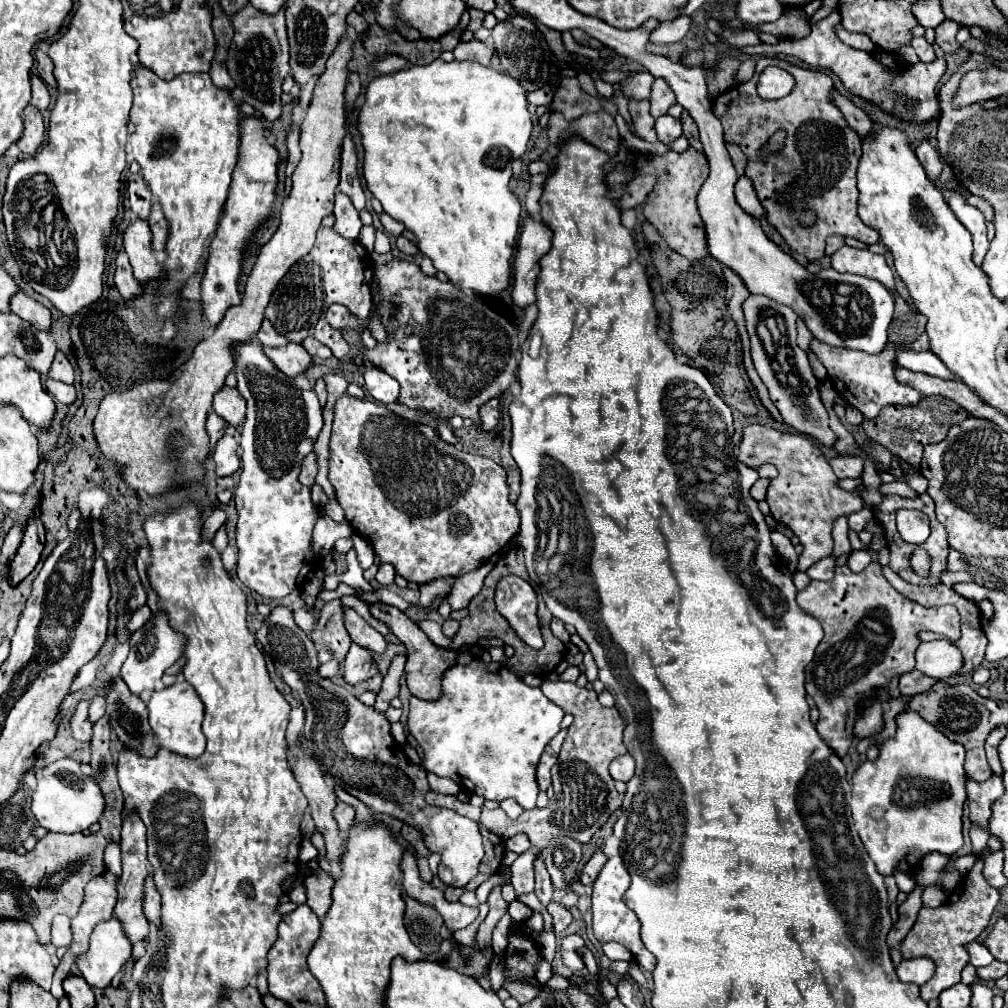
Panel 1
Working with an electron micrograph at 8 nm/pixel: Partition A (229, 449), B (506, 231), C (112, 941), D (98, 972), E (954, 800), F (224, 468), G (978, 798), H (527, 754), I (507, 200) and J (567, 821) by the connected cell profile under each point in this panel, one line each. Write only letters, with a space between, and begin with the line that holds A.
A F
B I
C D
E
G
H
J

